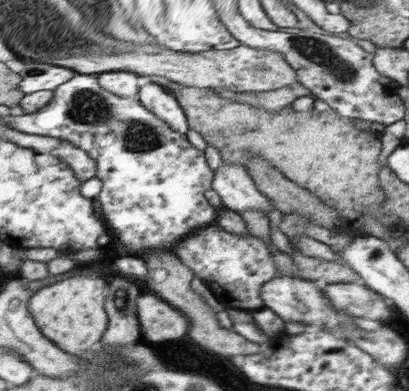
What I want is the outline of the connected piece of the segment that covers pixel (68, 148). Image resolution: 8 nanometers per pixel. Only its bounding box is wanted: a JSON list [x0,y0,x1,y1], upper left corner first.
[49,141,97,182]

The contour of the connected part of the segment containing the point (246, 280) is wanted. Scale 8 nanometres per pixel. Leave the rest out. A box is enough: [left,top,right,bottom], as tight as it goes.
[175,223,277,311]

